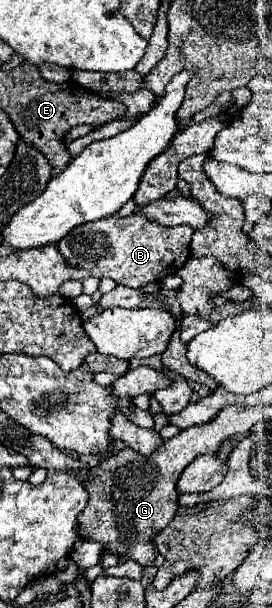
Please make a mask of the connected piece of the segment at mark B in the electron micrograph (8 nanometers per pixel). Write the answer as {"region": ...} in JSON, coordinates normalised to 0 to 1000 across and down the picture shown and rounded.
{"region":[[[489,350],[474,357],[415,354],[415,360],[371,360],[371,367],[313,367],[239,387],[210,406],[254,439],[320,442],[357,459],[401,456],[438,469],[511,475],[555,462],[592,462],[621,449],[651,449],[688,433],[702,423],[702,387],[710,373],[695,370],[592,373],[518,350]]]}

